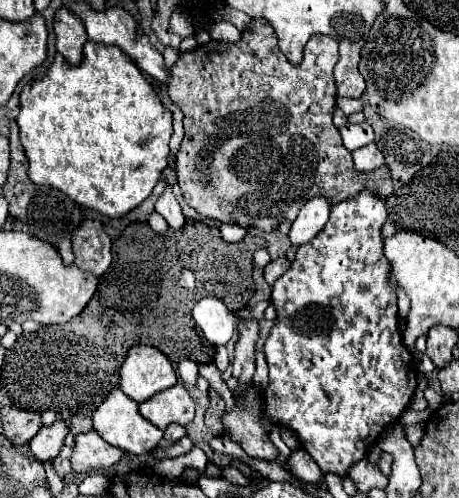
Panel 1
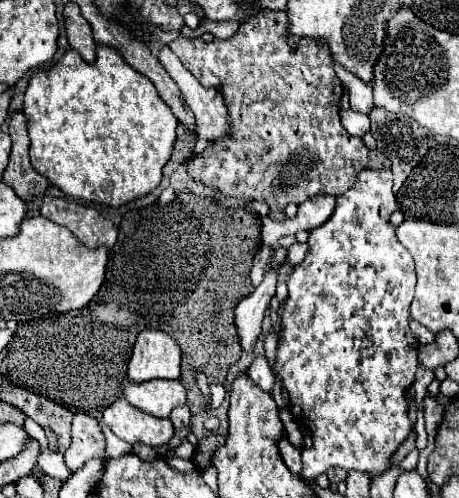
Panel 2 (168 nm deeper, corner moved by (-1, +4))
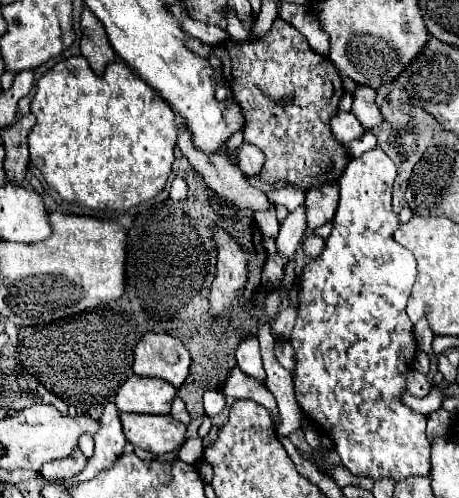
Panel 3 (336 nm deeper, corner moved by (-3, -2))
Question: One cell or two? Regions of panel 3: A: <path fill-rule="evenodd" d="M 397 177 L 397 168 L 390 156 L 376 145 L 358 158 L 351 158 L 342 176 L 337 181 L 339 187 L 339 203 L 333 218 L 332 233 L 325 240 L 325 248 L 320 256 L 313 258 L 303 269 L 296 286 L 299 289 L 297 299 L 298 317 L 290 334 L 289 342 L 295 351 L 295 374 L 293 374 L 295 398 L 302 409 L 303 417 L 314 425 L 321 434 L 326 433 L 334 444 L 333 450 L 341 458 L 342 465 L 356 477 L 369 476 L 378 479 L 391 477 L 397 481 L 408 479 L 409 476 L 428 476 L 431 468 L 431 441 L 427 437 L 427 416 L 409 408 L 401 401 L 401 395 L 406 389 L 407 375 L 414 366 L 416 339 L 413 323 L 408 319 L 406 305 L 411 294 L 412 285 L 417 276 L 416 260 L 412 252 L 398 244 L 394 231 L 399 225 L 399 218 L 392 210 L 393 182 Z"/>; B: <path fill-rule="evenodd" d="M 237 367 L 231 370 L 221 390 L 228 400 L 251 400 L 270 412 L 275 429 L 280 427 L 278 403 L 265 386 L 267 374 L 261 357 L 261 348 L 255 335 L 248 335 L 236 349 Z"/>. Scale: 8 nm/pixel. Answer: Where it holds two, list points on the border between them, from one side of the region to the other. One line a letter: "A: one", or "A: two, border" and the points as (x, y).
A: one
B: two, border (237, 367), (249, 377), (260, 379), (264, 383)

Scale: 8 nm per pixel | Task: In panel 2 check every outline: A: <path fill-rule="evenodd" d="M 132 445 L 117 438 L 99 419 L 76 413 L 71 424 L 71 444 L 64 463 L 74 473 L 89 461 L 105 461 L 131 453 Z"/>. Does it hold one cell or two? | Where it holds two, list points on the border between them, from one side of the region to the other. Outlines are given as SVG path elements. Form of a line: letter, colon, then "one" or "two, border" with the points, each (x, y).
A: two, border (101, 422), (101, 431), (106, 440), (105, 453), (107, 458)

